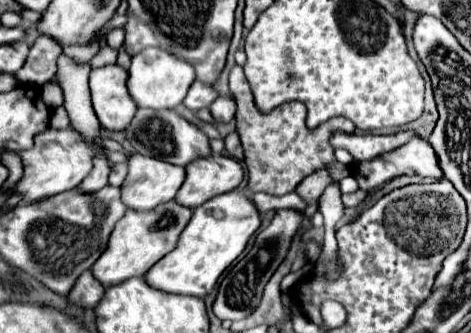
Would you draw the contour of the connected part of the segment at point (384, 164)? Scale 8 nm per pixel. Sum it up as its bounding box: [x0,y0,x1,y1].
[353,138,443,192]

